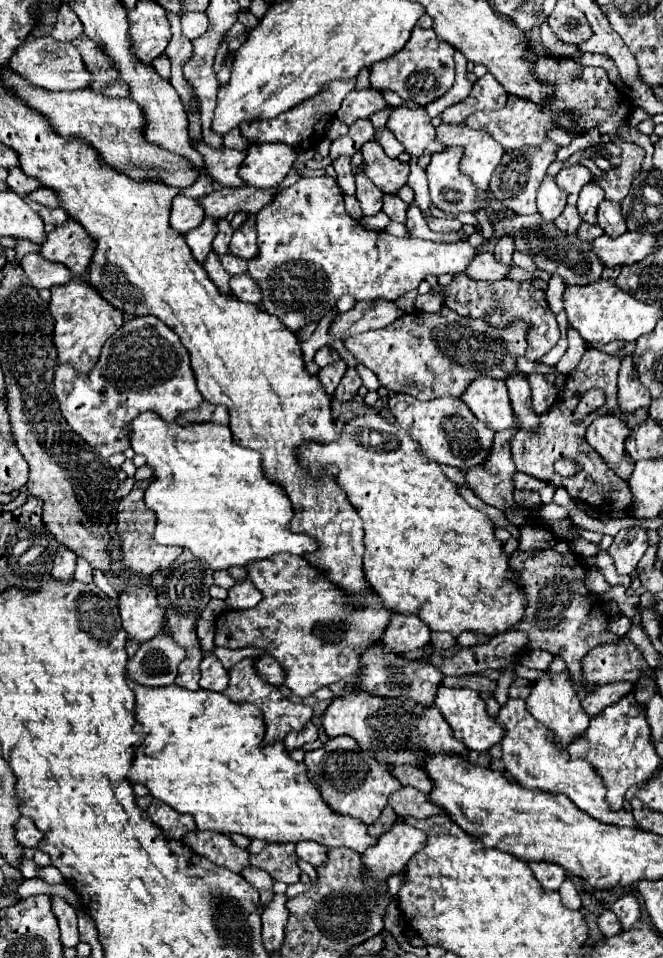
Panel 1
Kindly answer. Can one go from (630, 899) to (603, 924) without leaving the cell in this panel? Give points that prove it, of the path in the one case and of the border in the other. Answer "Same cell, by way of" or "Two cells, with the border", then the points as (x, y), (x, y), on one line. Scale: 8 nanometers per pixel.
Two cells, with the border (609, 909), (612, 909), (612, 912), (616, 914), (617, 919), (620, 919), (620, 924), (623, 928), (623, 931)

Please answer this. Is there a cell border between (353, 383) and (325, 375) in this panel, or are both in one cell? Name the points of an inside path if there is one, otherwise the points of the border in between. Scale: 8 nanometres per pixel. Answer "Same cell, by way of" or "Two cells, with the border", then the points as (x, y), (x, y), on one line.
Two cells, with the border (332, 397), (342, 376), (349, 368)

